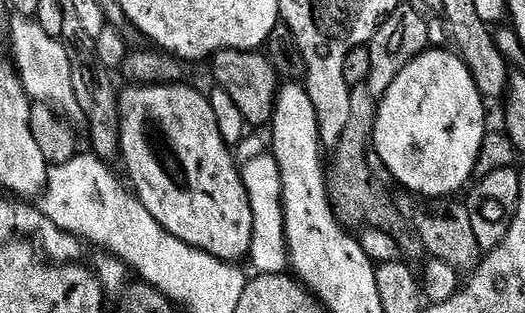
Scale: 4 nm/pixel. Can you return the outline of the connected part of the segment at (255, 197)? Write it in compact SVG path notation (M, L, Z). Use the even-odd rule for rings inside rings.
M271 153L251 157L251 161L241 163L239 170L241 180L247 189L247 197L251 201L251 249L248 262L253 262L253 271L263 275L279 275L289 267L289 250L285 240L285 214L283 213L283 177L279 177L279 165Z

